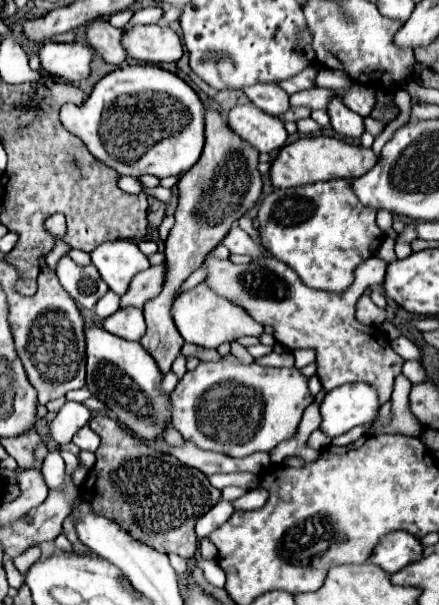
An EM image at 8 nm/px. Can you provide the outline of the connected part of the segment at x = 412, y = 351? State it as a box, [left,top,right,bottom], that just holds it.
[396,336,420,360]

